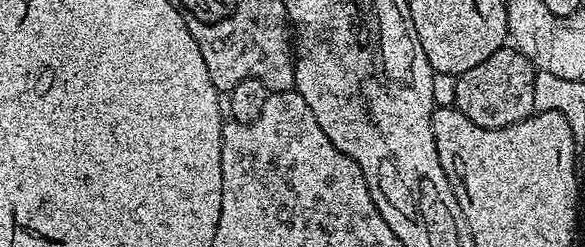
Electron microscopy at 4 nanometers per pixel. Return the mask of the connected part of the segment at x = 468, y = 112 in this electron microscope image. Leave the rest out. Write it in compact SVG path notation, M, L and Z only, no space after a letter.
M515 46L500 48L486 62L478 62L471 70L456 77L454 107L470 122L483 128L501 128L514 122L522 122L536 112L534 106L534 82L537 68Z

